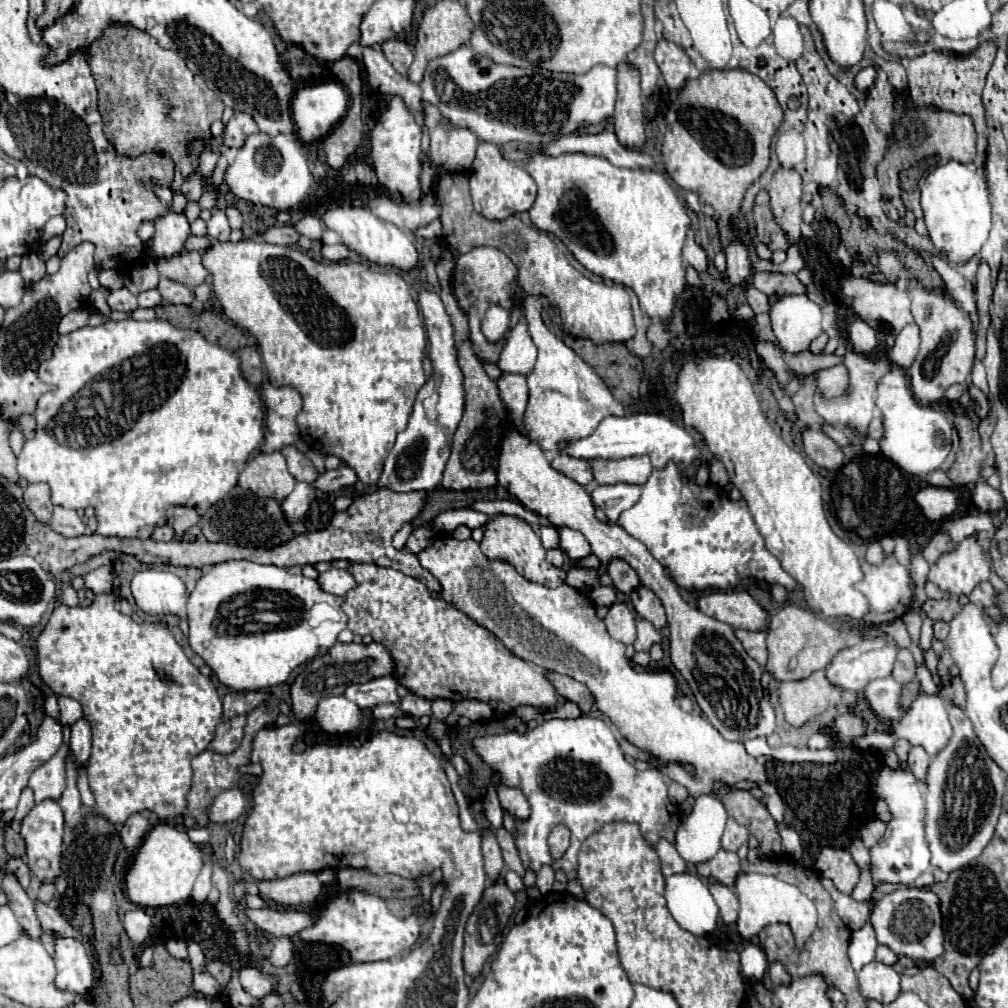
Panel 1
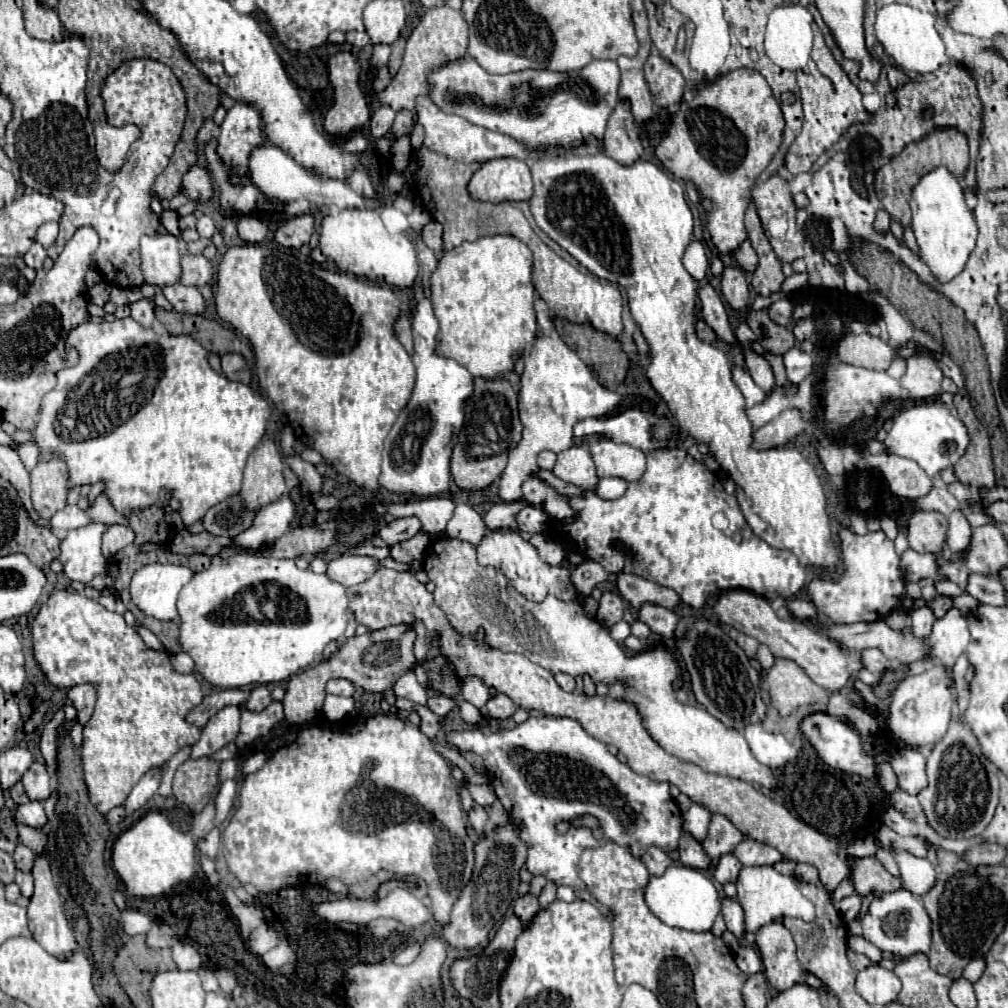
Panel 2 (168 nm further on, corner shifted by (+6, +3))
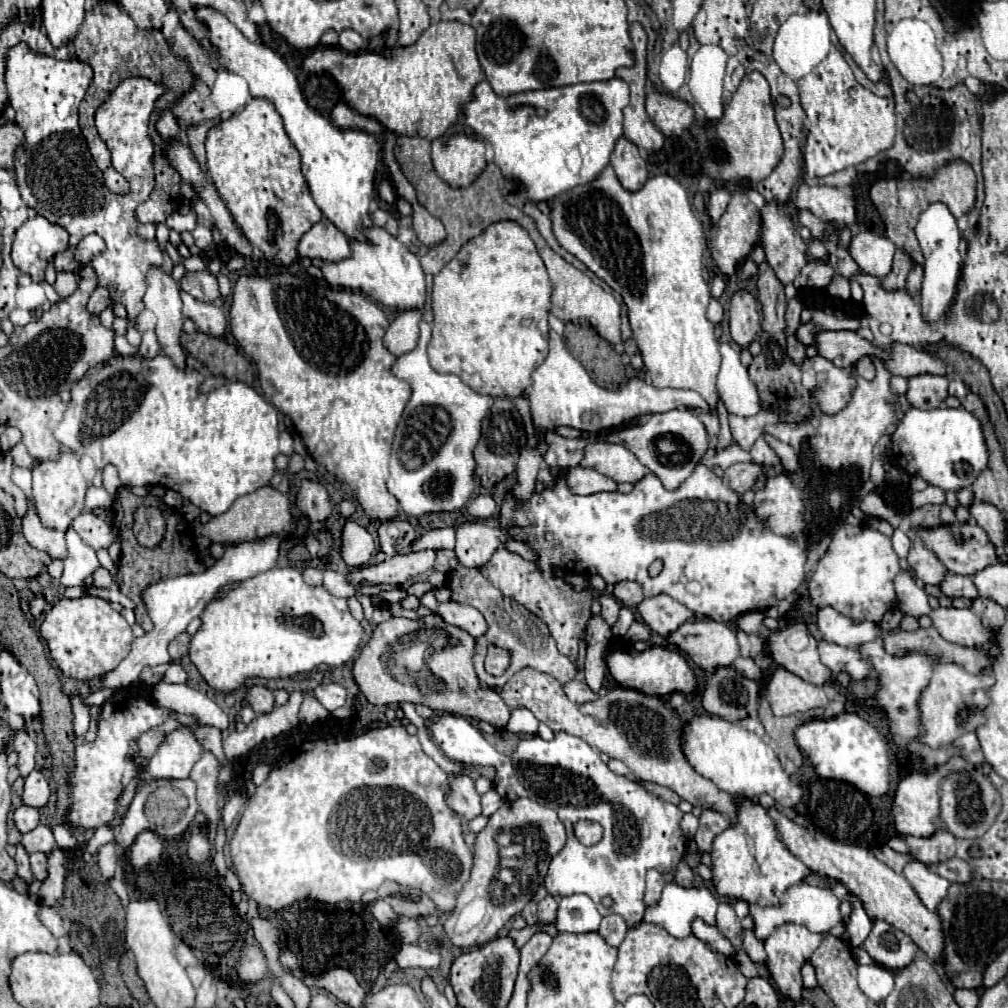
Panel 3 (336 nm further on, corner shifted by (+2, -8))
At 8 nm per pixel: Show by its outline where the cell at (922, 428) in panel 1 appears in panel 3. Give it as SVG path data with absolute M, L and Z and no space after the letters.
M911 408L905 412L905 418L893 432L891 462L909 476L919 476L927 484L941 490L957 492L961 488L969 488L987 464L981 424L971 412L961 408Z

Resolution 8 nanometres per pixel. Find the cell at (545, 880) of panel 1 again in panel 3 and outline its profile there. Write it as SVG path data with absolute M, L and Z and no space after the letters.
M547 894L541 902L537 902L537 914L541 922L555 922L555 912L557 912L557 898Z

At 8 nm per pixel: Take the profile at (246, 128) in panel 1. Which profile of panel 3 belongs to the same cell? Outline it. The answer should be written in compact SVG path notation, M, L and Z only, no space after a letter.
M253 98L239 114L223 120L207 134L207 170L237 226L265 258L291 264L297 258L297 242L323 214L315 206L301 174L295 146L285 134L283 120L269 100Z

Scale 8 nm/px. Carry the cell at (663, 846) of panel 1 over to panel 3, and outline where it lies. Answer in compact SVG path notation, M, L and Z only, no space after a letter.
M657 870L647 872L647 892L645 892L645 904L651 906L661 898L661 890L665 886L665 878Z

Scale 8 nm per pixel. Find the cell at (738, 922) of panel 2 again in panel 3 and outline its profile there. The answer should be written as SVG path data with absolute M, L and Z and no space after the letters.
M743 930L741 938L743 938L743 950L747 952L747 956L749 956L753 962L765 962L767 954L765 954L765 950L763 950L763 942L759 942L759 940L753 936L753 930Z

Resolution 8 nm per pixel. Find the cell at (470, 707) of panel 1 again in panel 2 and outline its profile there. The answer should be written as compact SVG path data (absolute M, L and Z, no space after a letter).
M433 695L427 699L427 707L437 713L439 717L445 717L455 705L459 705L457 699L449 699L449 697L443 697L443 695Z

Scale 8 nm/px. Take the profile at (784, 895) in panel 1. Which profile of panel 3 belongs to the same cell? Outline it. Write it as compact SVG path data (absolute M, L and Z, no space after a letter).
M805 882L791 886L789 890L781 892L779 896L779 904L777 906L759 906L759 904L749 904L749 914L755 922L755 936L757 940L765 940L777 926L793 922L793 924L803 924L807 926L811 932L819 932L825 934L829 932L839 920L841 920L841 912L839 912L839 898L831 892L831 890L823 890L823 888L815 888L809 886Z

